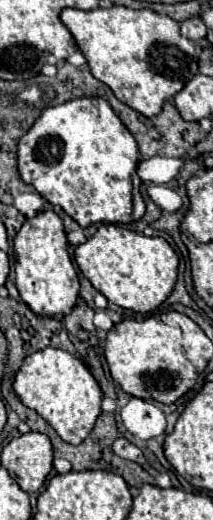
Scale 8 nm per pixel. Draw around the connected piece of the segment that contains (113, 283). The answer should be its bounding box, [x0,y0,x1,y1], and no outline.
[75,225,177,313]

